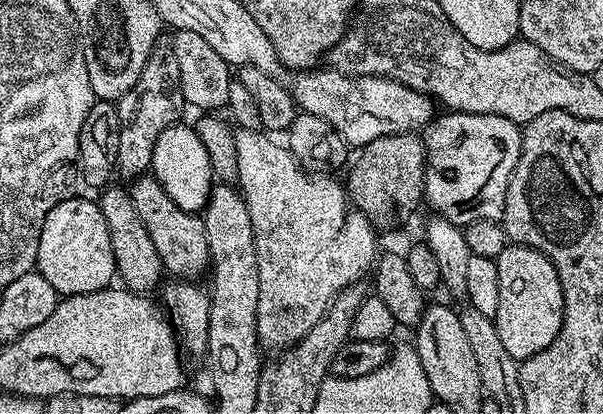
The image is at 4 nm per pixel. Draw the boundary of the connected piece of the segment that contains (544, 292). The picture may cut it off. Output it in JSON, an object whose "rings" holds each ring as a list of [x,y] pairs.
{"rings":[[[509,243],[495,260],[498,267],[498,311],[494,318],[498,335],[516,361],[546,351],[564,322],[564,296],[558,271],[546,255],[525,245]]]}

